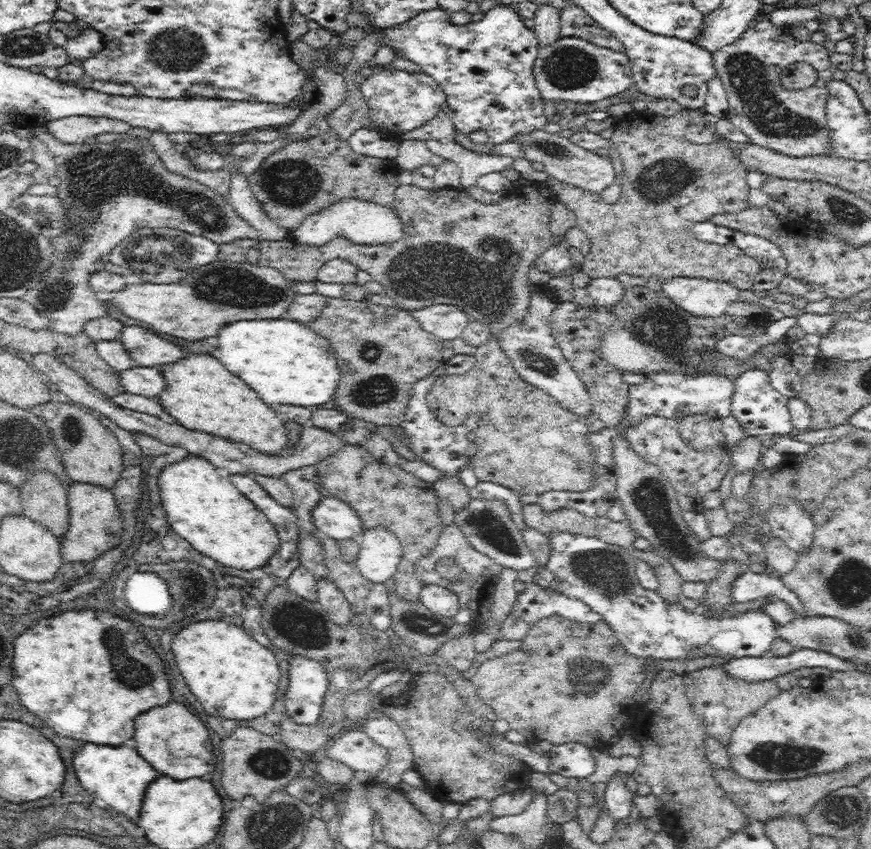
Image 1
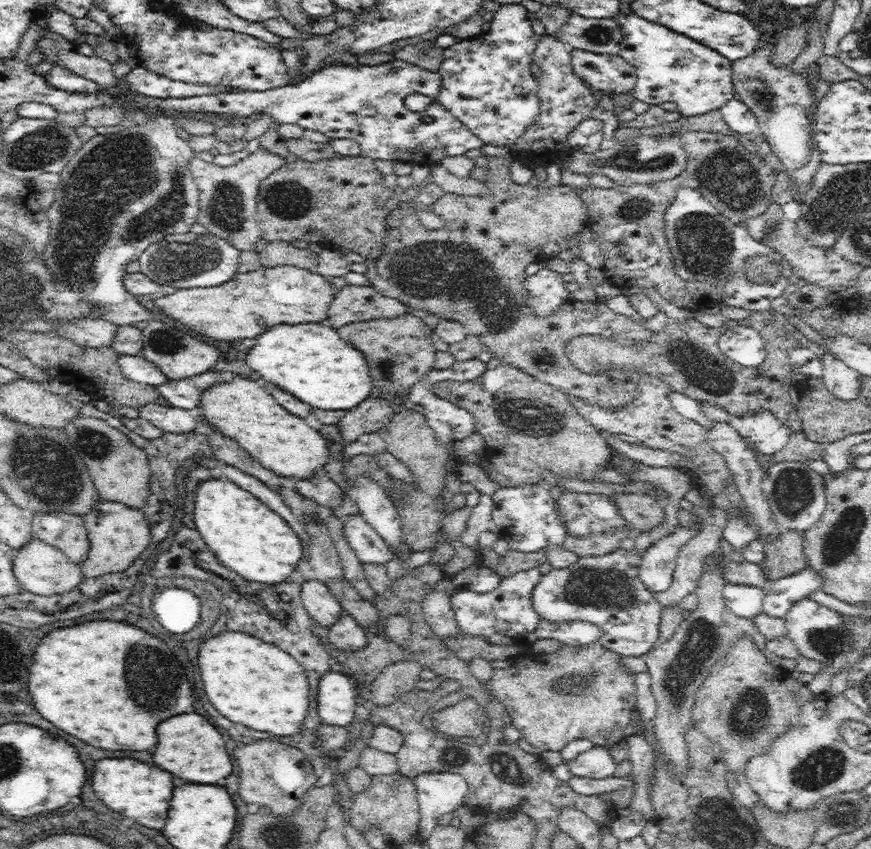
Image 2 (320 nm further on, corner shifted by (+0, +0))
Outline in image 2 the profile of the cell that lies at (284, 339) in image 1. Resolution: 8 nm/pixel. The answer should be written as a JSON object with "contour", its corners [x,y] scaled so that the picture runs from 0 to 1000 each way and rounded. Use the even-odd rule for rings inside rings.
{"contour":[[[321,379],[308,384],[288,400],[294,403],[280,419],[282,429],[299,441],[301,450],[319,455],[354,478],[370,483],[398,483],[413,476],[427,461],[416,417],[393,403],[386,389],[372,379]]]}

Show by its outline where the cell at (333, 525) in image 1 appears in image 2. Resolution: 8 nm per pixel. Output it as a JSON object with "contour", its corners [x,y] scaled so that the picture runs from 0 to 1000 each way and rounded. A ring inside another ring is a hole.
{"contour":[[[400,605],[393,612],[395,633],[414,662],[442,663],[448,660],[443,640],[414,607]]]}

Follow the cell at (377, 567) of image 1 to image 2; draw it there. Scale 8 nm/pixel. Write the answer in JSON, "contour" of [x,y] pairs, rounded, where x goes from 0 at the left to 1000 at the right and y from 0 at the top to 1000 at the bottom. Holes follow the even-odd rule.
{"contour":[[[416,564],[406,575],[405,583],[414,607],[443,640],[448,657],[457,655],[460,643],[464,642],[464,629],[456,595],[425,564]]]}

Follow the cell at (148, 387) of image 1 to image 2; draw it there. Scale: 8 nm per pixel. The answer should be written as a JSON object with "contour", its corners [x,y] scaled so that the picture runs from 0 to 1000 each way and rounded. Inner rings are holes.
{"contour":[[[239,436],[218,444],[210,444],[204,449],[192,445],[191,449],[178,453],[173,459],[186,465],[192,476],[224,485],[227,464],[237,458],[239,453],[246,453],[247,450],[253,448],[250,438]]]}

